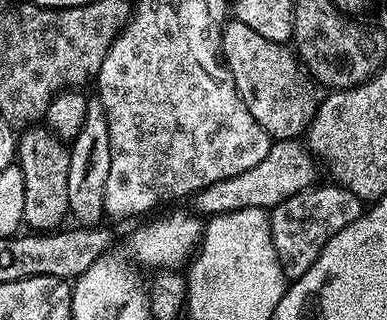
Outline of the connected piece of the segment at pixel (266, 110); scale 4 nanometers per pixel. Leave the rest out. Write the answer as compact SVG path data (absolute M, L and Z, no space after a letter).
M231 18L223 25L219 50L241 102L245 102L249 114L253 114L255 121L266 130L272 141L302 137L315 114L317 104L299 85L300 65L292 49L277 42L269 42L269 38L261 38L261 34L249 30L245 22Z

